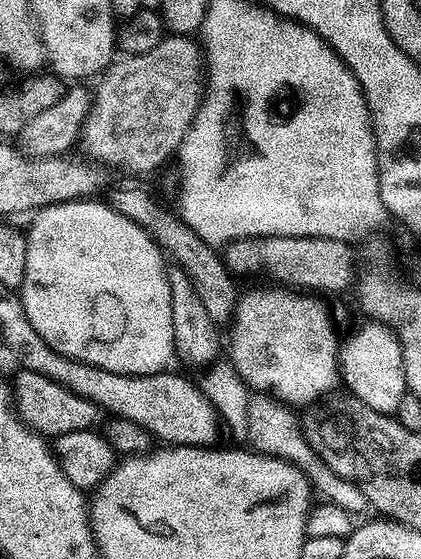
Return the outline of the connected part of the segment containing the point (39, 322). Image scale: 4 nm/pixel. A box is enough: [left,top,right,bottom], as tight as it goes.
[18,198,176,376]

